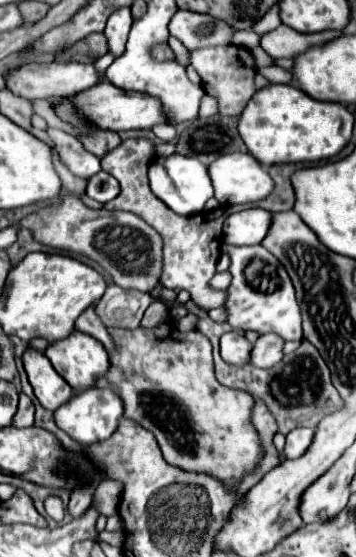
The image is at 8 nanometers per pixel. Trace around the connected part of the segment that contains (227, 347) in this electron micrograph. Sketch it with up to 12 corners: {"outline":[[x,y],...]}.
{"outline":[[236,330],[220,338],[220,354],[230,364],[246,364],[252,344]]}

